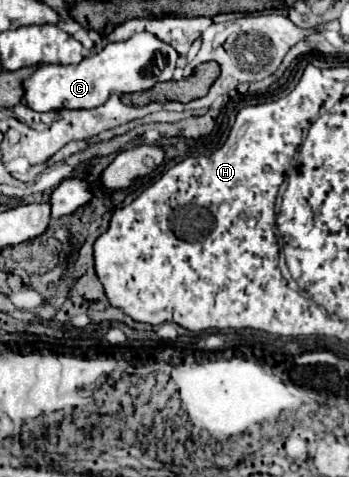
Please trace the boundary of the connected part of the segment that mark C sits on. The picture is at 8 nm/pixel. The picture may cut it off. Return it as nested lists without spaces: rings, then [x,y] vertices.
[[[137,33],[129,41],[109,43],[101,53],[85,57],[79,65],[41,65],[23,83],[23,101],[29,109],[45,113],[57,109],[93,109],[103,105],[113,93],[149,91],[153,85],[169,81],[179,55],[151,33]]]

